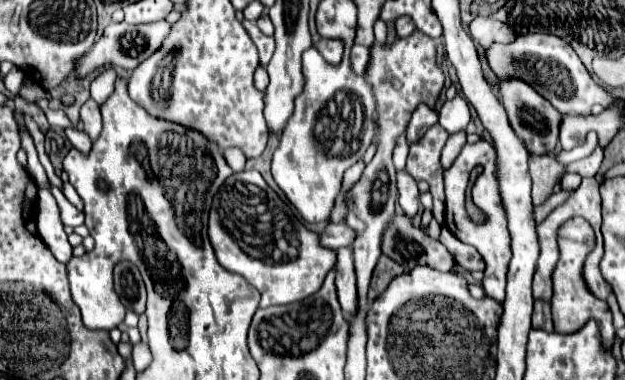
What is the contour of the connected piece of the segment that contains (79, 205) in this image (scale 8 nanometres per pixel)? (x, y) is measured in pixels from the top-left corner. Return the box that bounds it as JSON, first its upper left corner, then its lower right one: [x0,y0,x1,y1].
[62,182,84,211]

